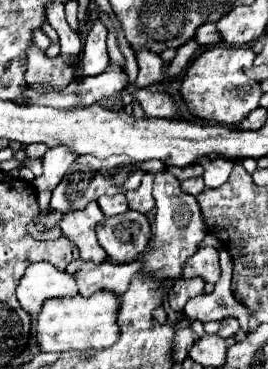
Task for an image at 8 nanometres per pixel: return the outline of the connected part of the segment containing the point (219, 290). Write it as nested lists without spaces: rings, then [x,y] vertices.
[[[220,248],[220,266],[226,274],[220,278],[220,282],[214,286],[210,294],[200,294],[188,300],[184,306],[184,316],[200,322],[224,320],[234,316],[240,320],[242,330],[248,330],[250,310],[244,304],[238,304],[230,290],[230,254],[226,252],[226,248]]]

